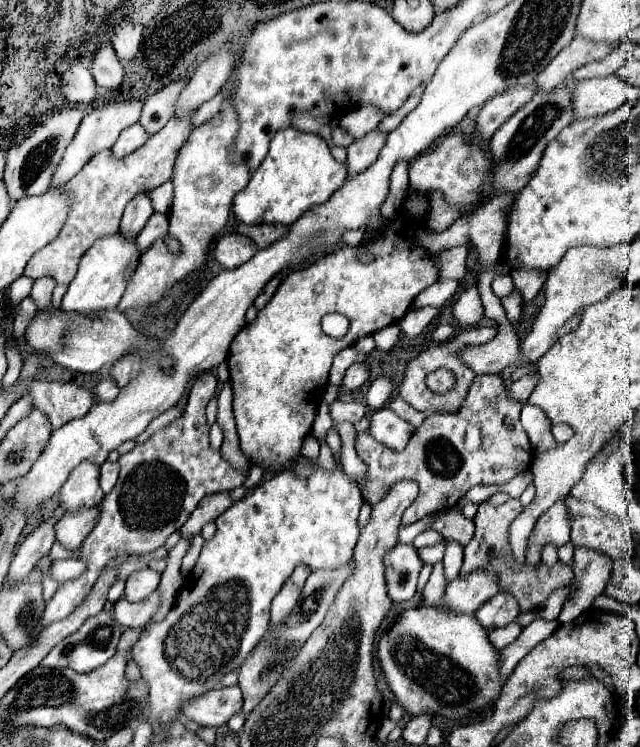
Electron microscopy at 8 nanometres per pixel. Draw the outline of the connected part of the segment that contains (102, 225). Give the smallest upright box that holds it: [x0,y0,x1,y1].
[25,112,193,284]

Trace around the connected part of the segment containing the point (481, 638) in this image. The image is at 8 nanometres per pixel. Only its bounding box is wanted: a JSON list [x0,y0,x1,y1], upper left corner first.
[377,606,503,720]

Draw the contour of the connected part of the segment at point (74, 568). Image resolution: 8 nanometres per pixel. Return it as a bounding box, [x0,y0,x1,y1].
[51,558,86,584]

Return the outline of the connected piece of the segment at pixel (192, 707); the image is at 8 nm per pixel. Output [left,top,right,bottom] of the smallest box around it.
[181,686,243,726]

